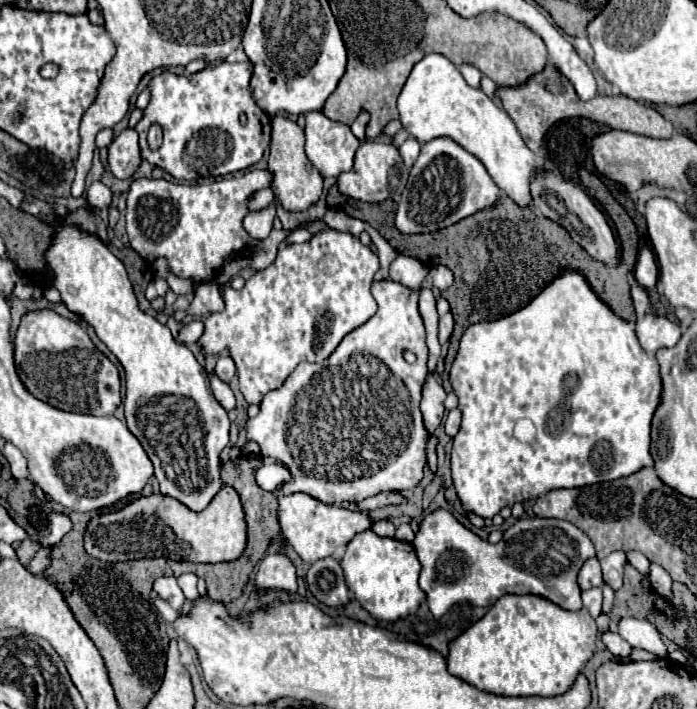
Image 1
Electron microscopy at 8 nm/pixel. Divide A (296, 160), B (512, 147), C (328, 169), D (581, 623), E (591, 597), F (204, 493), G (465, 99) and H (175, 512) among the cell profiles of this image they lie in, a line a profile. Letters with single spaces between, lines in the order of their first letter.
A
B G
C
D
E
F
H

